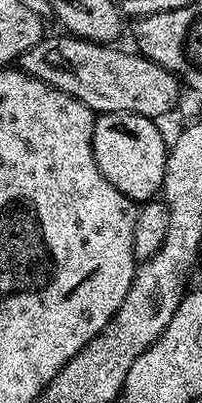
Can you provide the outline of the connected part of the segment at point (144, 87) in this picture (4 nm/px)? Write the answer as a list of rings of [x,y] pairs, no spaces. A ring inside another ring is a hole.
[[[43,35],[32,50],[19,56],[16,64],[32,78],[40,78],[48,86],[64,94],[72,94],[95,114],[104,112],[131,112],[159,118],[178,104],[180,81],[173,72],[152,62],[137,51],[121,52],[118,46],[94,44],[78,36]]]

